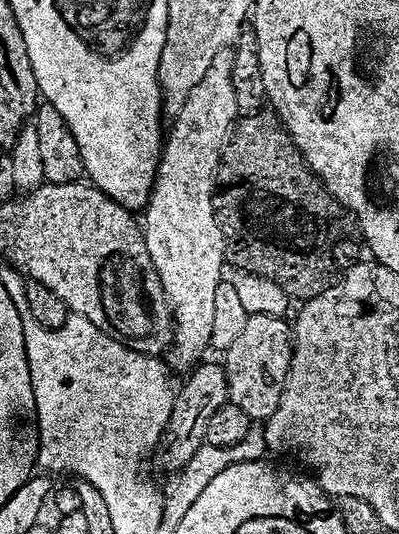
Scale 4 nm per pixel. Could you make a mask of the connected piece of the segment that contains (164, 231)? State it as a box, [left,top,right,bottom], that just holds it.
[141,53,238,368]

